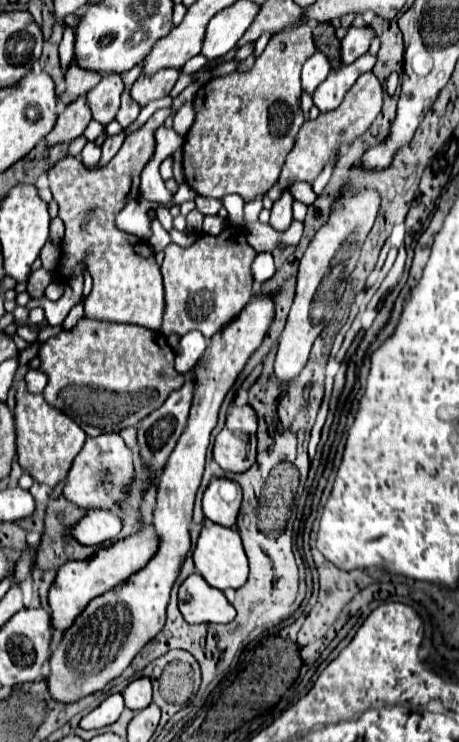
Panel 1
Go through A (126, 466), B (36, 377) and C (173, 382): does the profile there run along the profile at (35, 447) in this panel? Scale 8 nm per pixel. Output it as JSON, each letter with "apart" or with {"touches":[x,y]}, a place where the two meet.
{"A":{"touches":[73,459]},"B":{"touches":[28,389]},"C":{"touches":[65,414]}}

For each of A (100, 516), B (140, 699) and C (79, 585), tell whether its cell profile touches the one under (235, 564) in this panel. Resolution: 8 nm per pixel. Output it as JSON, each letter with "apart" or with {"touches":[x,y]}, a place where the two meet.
{"A":"apart","B":"apart","C":"apart"}

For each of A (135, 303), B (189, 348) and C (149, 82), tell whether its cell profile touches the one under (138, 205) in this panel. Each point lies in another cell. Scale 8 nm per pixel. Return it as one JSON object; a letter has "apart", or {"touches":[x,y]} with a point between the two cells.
{"A":{"touches":[126,231]},"B":"apart","C":"apart"}

